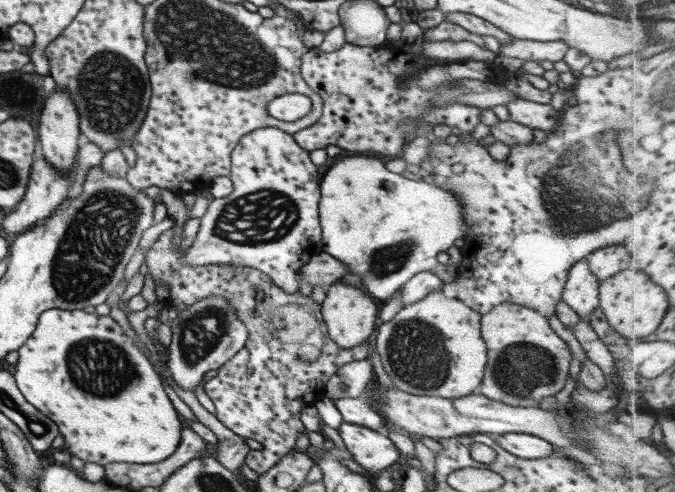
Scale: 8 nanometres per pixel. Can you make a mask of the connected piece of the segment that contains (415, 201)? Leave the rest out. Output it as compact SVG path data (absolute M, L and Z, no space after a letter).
M344 154L343 157L338 157L324 174L320 182L320 251L326 251L341 260L349 273L360 275L363 278L362 288L366 289L372 298L387 302L420 272L432 271L443 282L454 281L457 277L457 267L440 263L436 256L454 246L456 240L464 239L469 228L463 219L463 204L452 191L434 183L414 181L391 172L379 159Z

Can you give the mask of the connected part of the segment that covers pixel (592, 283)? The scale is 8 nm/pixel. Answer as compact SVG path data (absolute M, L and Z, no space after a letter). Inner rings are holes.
M586 259L575 262L569 270L561 300L566 302L576 314L588 318L599 306L600 281L592 274Z

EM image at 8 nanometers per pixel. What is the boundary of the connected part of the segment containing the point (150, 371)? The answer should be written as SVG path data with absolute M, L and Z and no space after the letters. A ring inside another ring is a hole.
M61 308L46 309L40 315L37 321L37 327L32 335L26 339L26 342L17 350L19 352L18 361L15 365L14 379L16 380L20 393L26 398L26 401L34 405L40 412L43 412L54 420L54 423L60 428L60 435L64 438L64 448L80 458L84 462L94 462L102 466L110 464L110 462L134 462L134 464L159 463L167 459L176 446L180 444L181 432L184 428L184 422L179 413L174 409L172 402L168 400L168 396L164 391L161 376L155 372L154 366L150 360L138 349L131 337L126 335L122 327L108 316L100 316L98 313L88 313L82 310L62 310ZM114 376L118 376L124 382L114 382Z

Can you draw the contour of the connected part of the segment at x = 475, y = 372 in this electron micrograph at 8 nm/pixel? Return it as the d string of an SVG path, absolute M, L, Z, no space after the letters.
M438 290L433 293L428 293L424 298L418 299L416 302L402 307L390 321L382 323L378 328L376 348L380 354L380 360L384 371L388 374L391 382L398 390L415 396L432 396L448 400L461 399L464 398L464 396L473 394L474 390L482 383L488 359L487 346L481 335L481 314L476 312L473 308L467 307L461 300L448 298L444 291Z

